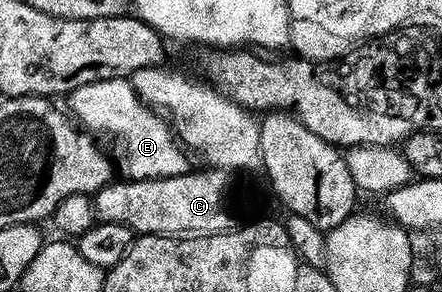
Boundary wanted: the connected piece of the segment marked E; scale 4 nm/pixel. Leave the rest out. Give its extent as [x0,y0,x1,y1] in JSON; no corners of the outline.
[65,77,193,181]

